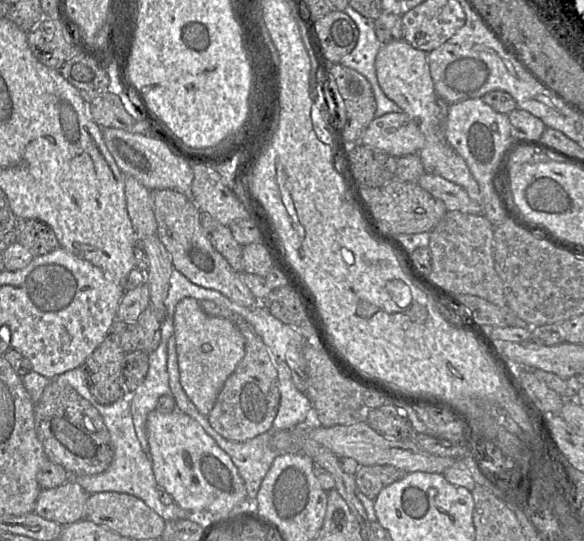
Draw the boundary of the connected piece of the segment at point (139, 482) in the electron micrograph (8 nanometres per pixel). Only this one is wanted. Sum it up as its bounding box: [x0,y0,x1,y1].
[54,367,190,522]

